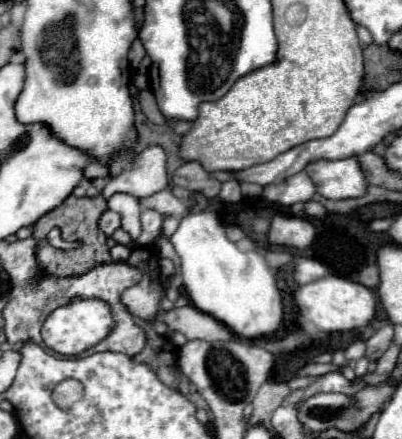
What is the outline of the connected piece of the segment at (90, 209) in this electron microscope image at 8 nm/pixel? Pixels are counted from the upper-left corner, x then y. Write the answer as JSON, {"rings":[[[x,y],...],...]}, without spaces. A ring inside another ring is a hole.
{"rings":[[[68,196],[58,208],[50,210],[48,214],[44,214],[36,224],[34,224],[34,238],[40,242],[40,250],[38,250],[38,262],[42,268],[42,274],[52,274],[52,276],[76,276],[76,274],[84,274],[90,268],[94,268],[96,264],[110,264],[110,252],[106,246],[106,234],[98,228],[98,218],[100,214],[106,210],[106,200],[104,196],[96,196],[96,198],[76,198],[76,196]],[[52,226],[60,228],[66,234],[66,240],[78,240],[80,242],[80,252],[64,252],[64,250],[56,250],[46,242],[46,234],[52,230]]]}

